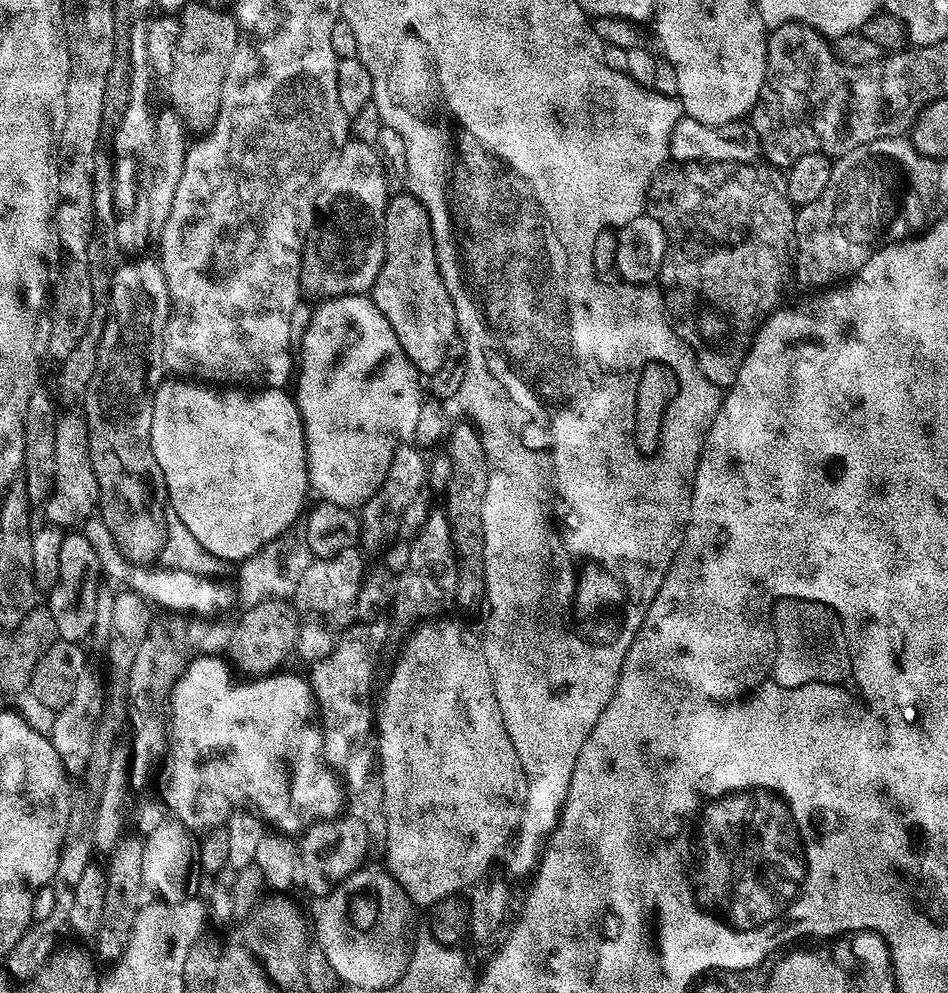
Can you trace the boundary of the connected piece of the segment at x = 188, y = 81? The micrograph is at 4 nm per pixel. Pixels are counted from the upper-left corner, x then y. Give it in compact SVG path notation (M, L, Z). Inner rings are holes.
M189 2L178 19L180 33L174 46L174 64L166 77L168 100L171 111L189 133L203 134L218 118L222 82L236 49L238 29L227 11L210 8L203 2Z

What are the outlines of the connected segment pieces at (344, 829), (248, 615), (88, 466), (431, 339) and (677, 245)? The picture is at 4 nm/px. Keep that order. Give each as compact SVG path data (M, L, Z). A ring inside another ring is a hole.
M337 814L327 820L318 820L315 824L305 828L298 840L300 849L300 867L302 869L302 884L308 892L313 892L313 897L319 898L325 896L327 892L333 892L351 872L365 863L364 855L368 852L370 841L368 831L363 822L360 821L359 815L344 816Z
M267 600L258 602L258 606L244 608L236 616L239 628L232 636L231 649L226 653L231 667L244 678L259 678L273 675L281 667L280 664L289 655L293 655L296 646L296 629L298 617L291 603L283 600Z
M68 412L61 415L54 430L52 495L44 503L47 523L60 525L68 530L93 515L100 491L88 453L88 427L83 415ZM77 523L77 524L76 524ZM72 524L72 525L71 525Z
M411 194L403 195L393 195L384 211L384 261L382 270L378 270L378 278L374 282L370 298L378 306L386 322L390 322L391 329L398 336L398 342L402 344L402 350L406 352L406 358L410 358L416 371L431 374L438 370L438 366L442 366L444 360L449 359L448 347L451 346L452 340L454 344L458 336L456 316L453 314L450 296L446 294L440 271L436 266L436 252L433 250L428 216Z
M676 162L661 168L648 187L647 215L660 223L668 243L658 277L664 310L673 330L696 355L702 374L706 374L712 385L721 390L731 388L756 332L785 303L784 295L794 284L797 209L784 194L784 178L781 169L767 162Z

